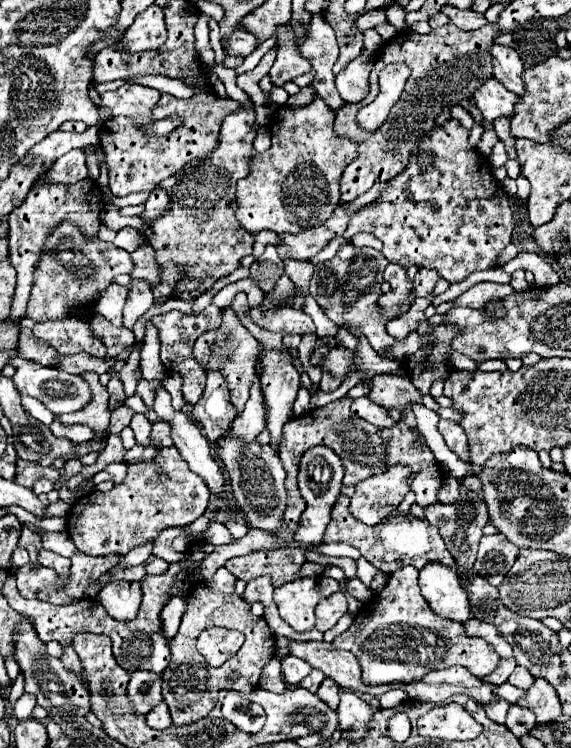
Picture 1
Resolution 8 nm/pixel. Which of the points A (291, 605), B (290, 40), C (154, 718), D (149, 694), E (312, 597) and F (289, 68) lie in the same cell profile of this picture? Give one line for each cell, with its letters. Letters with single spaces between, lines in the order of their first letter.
A E
B F
C
D

